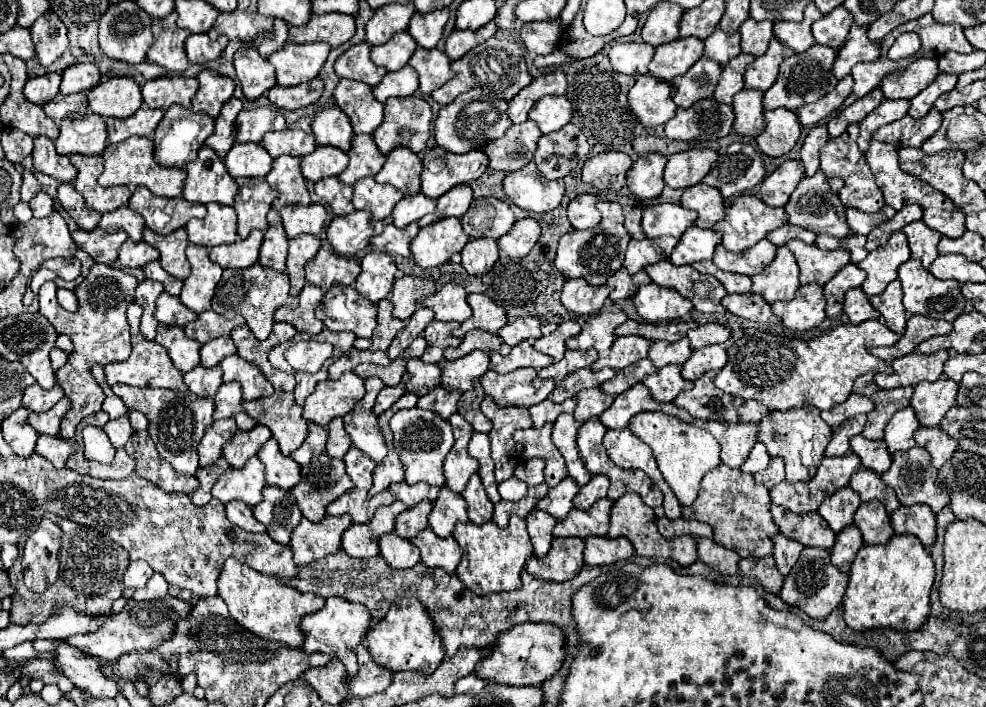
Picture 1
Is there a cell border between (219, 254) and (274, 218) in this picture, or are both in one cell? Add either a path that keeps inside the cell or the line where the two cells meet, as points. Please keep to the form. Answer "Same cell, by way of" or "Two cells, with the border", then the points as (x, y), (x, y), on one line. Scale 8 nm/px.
Two cells, with the border (258, 262), (260, 248), (262, 247), (265, 231)

